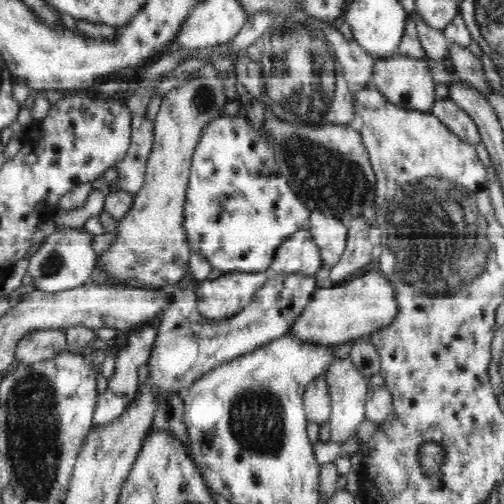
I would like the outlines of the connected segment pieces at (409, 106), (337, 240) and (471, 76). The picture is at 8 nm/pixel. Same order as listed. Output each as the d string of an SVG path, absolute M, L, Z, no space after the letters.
M398 54L384 58L377 57L370 80L370 85L384 95L388 103L406 111L431 112L435 104L436 86L426 60Z
M315 210L309 216L308 232L320 251L321 266L333 267L342 256L349 229L345 221Z
M450 44L448 48L449 64L461 81L475 87L484 95L492 93L491 85L485 75L483 62L468 48L462 48L457 44Z

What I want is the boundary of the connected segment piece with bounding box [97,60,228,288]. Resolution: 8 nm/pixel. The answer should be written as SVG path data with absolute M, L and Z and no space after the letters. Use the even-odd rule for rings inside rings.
M208 60L190 80L170 90L154 118L152 154L142 188L135 194L132 208L119 222L111 247L97 259L103 270L117 280L134 278L145 286L158 288L188 278L191 248L184 231L184 203L195 148L204 128L224 114L226 77L220 76Z

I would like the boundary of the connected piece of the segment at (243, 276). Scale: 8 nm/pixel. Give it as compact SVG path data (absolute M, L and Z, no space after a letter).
M270 271L225 273L217 279L202 281L196 290L200 314L208 320L232 318L252 302L271 275Z

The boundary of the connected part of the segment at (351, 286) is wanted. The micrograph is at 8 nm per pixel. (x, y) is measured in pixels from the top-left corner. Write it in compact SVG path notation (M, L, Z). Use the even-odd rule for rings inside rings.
M374 263L344 283L328 288L318 287L288 333L306 343L338 346L348 340L367 338L374 331L387 327L396 318L396 314L398 308L396 308L394 287Z

